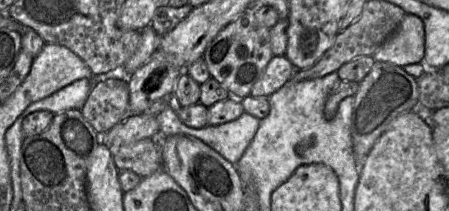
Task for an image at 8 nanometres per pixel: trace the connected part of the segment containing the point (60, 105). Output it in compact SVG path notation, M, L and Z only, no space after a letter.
M115 69L90 78L78 79L52 95L30 104L18 118L22 120L26 114L42 110L49 111L54 115L71 109L81 111L94 83L114 77L127 78L123 70Z

